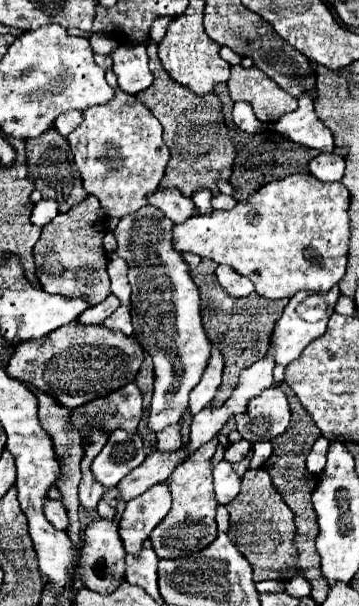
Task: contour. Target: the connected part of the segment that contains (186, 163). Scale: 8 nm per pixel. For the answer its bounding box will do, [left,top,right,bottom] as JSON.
[137,41,235,197]

